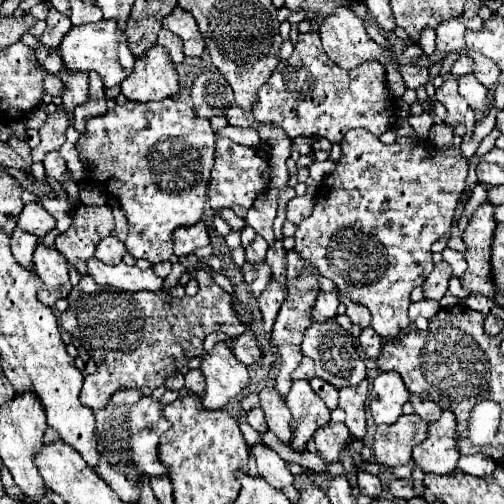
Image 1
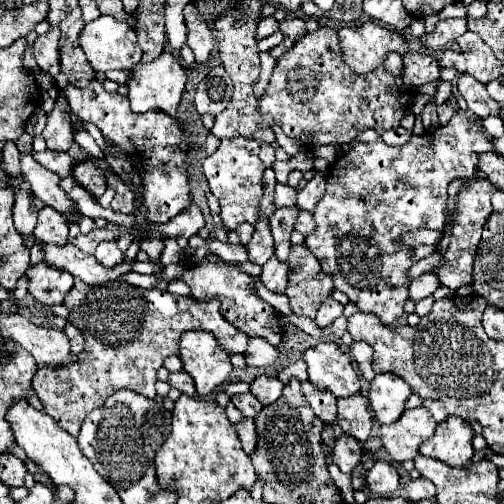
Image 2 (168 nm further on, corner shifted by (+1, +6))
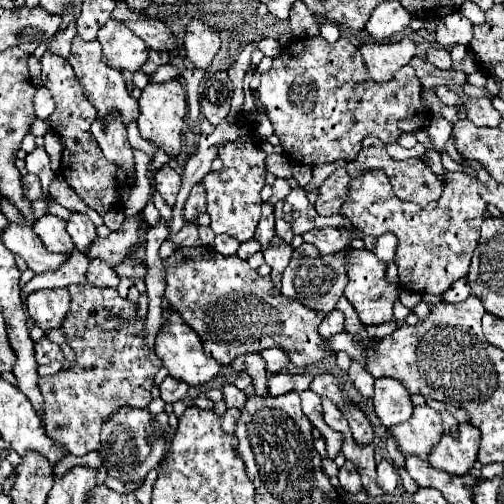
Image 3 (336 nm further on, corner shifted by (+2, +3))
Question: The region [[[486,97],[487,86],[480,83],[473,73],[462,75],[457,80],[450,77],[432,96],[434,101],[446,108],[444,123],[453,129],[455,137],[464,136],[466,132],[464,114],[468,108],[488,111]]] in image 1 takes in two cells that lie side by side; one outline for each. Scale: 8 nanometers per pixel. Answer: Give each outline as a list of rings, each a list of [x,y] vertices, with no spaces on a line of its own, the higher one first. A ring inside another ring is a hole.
[[[473,73],[458,77],[457,85],[459,87],[459,94],[469,104],[469,108],[472,108],[474,111],[488,111],[486,105],[487,86],[480,83]]]
[[[452,76],[450,80],[443,82],[442,85],[437,88],[432,98],[446,108],[444,123],[453,129],[454,136],[464,136],[466,132],[464,114],[466,114],[469,104],[467,104],[462,95],[459,94],[457,80]]]

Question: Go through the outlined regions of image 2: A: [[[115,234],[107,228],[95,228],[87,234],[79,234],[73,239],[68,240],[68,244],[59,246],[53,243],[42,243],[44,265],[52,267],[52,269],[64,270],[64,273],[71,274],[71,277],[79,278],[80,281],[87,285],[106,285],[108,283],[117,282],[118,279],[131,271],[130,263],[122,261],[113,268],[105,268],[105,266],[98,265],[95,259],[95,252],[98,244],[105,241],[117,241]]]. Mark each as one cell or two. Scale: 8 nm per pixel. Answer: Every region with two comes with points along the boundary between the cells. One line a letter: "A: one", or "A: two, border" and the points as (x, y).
A: two, border (68, 243), (72, 243), (84, 252), (93, 255)

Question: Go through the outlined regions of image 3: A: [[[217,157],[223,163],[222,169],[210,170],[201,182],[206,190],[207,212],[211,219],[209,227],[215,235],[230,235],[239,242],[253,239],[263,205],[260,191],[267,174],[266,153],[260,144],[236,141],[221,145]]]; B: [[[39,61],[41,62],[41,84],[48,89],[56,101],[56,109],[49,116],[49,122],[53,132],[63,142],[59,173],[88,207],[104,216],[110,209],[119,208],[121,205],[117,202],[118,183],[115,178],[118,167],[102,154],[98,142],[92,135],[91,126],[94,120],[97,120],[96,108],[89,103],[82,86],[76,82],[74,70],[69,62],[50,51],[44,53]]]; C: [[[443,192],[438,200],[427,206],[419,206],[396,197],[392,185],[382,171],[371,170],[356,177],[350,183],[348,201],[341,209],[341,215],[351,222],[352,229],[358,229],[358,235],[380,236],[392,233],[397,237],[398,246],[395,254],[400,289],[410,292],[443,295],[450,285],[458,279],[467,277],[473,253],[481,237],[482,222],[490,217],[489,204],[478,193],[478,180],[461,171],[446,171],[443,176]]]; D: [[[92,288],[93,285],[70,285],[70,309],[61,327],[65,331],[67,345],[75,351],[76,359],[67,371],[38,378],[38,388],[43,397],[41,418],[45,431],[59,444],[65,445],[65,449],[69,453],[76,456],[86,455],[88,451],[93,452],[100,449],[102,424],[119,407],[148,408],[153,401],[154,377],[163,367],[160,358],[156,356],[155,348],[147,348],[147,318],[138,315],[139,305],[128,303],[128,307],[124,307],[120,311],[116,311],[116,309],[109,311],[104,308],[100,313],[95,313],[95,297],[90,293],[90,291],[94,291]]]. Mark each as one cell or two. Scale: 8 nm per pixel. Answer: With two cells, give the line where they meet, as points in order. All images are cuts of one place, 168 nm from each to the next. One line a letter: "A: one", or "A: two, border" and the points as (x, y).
A: one
B: one
C: one
D: one

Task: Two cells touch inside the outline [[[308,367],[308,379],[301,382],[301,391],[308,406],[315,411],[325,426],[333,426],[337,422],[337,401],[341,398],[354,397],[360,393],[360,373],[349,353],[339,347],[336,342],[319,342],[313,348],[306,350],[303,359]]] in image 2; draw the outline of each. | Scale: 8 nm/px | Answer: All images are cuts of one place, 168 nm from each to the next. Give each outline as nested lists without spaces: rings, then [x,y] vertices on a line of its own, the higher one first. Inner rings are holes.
[[[319,342],[306,350],[302,360],[308,367],[308,380],[316,389],[338,399],[360,393],[360,373],[356,364],[336,342]]]
[[[307,379],[301,382],[301,391],[304,399],[307,399],[308,406],[315,411],[316,418],[319,418],[325,426],[333,426],[337,422],[337,401],[331,393],[316,389],[315,385]]]

